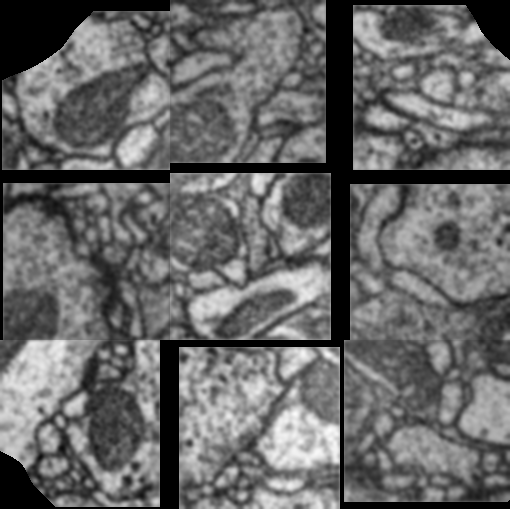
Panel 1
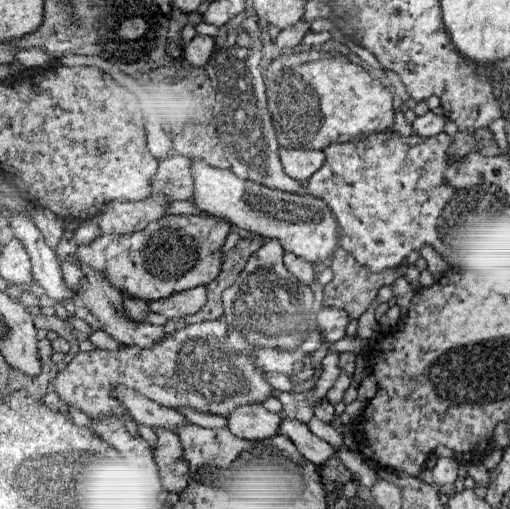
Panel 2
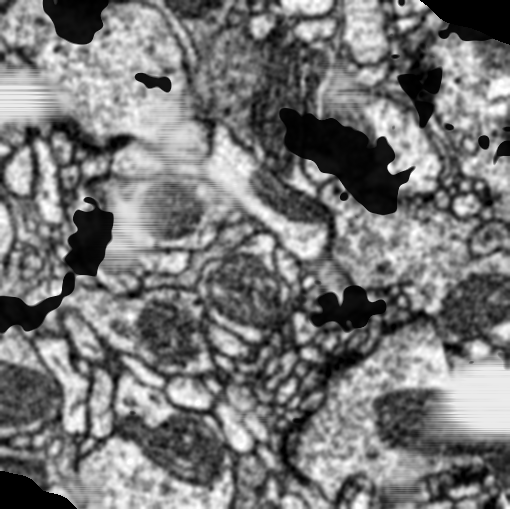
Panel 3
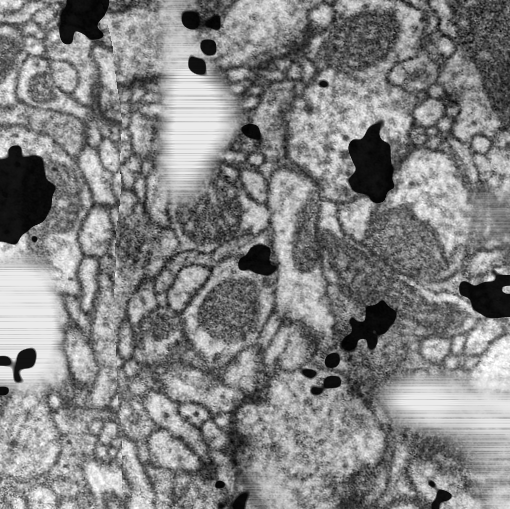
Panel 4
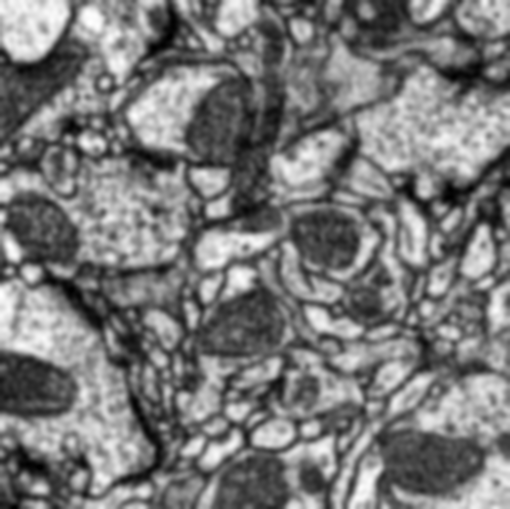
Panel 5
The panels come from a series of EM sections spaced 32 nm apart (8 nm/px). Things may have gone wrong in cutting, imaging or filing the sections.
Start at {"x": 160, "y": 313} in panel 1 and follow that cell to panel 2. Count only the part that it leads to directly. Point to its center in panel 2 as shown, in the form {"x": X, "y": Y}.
{"x": 352, "y": 288}

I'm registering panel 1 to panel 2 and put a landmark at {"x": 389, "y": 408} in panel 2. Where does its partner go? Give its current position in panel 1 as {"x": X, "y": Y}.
{"x": 53, "y": 250}

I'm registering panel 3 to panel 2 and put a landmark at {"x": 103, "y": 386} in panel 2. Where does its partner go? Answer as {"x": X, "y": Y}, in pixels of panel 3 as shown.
{"x": 62, "y": 314}

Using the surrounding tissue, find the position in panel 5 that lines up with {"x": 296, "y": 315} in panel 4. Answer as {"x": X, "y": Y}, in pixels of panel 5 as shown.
{"x": 313, "y": 174}

